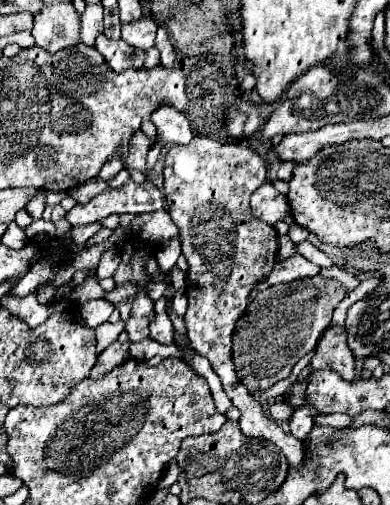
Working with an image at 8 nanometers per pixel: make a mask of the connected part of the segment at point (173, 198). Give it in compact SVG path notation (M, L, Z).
M196 136L192 144L188 146L172 146L166 154L164 164L164 194L168 204L168 214L172 222L178 226L178 234L182 238L182 254L186 256L190 270L186 278L186 294L188 294L188 312L184 316L188 338L194 350L198 350L202 356L206 356L214 368L214 372L220 376L224 392L232 400L232 404L242 412L240 416L240 430L248 438L260 438L276 444L284 456L288 458L292 468L302 468L306 458L306 442L294 438L292 434L286 434L274 420L270 420L258 400L248 394L244 386L238 384L238 378L232 368L232 356L230 356L230 340L232 340L232 328L236 320L242 316L246 304L248 304L248 292L254 288L254 284L266 276L278 256L278 236L274 226L258 220L252 216L250 210L250 196L266 182L266 164L264 160L248 148L234 146L234 144L220 144L212 138L200 138Z

